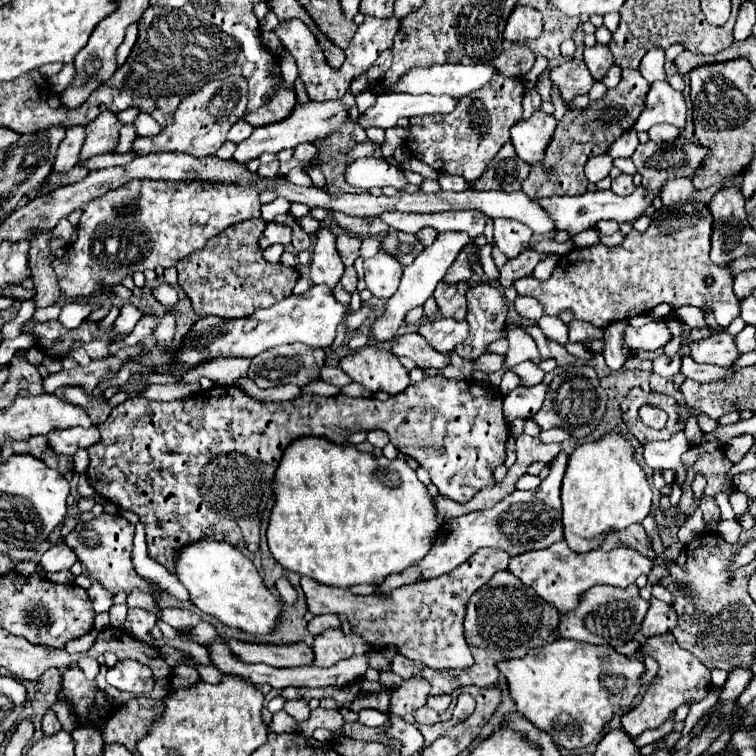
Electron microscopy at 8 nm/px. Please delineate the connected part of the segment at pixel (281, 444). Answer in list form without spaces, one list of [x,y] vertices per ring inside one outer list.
[[[443,375],[425,377],[421,383],[409,385],[387,401],[379,401],[375,397],[355,399],[339,393],[335,397],[299,395],[297,399],[283,403],[265,403],[245,395],[235,385],[221,385],[201,391],[191,399],[171,403],[135,397],[117,405],[109,419],[99,425],[101,443],[97,443],[97,447],[89,447],[87,475],[89,483],[101,497],[139,515],[147,533],[149,557],[175,573],[177,553],[189,543],[197,543],[201,539],[225,541],[249,551],[259,549],[261,511],[273,501],[271,483],[281,455],[293,439],[305,435],[325,437],[333,443],[345,445],[347,437],[355,431],[383,429],[401,453],[413,457],[429,471],[433,485],[443,497],[467,503],[483,487],[493,485],[493,471],[505,461],[509,423],[505,421],[501,407],[501,393],[491,385],[481,385],[473,379],[447,379]]]

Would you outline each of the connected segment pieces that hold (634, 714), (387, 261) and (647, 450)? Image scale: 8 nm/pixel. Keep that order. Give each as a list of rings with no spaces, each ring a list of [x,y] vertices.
[[[671,633],[665,635],[657,635],[657,637],[647,637],[641,643],[641,653],[649,653],[657,663],[659,663],[659,671],[655,675],[655,679],[649,683],[647,693],[643,697],[643,701],[633,707],[631,711],[627,711],[621,717],[623,729],[631,735],[637,737],[647,729],[657,729],[663,725],[663,721],[685,701],[693,699],[693,701],[701,701],[707,695],[709,689],[709,679],[711,679],[711,671],[695,657],[689,655],[689,651],[681,649],[675,641],[675,637]]]
[[[379,251],[371,259],[365,259],[365,283],[375,297],[389,299],[399,287],[401,273],[403,265],[385,251]]]
[[[679,431],[667,441],[653,441],[643,445],[643,461],[649,467],[671,467],[676,471],[675,483],[682,489],[686,480],[686,469],[681,463],[681,455],[689,449],[685,433]]]

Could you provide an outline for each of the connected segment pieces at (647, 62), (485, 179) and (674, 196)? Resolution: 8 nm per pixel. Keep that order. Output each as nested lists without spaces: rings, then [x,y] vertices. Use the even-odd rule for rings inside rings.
[[[653,49],[653,51],[647,51],[643,61],[641,61],[641,75],[649,81],[649,83],[655,83],[655,81],[663,81],[667,75],[663,71],[663,63],[665,63],[665,53],[663,49]]]
[[[505,143],[493,163],[489,163],[485,175],[477,179],[473,185],[475,189],[501,189],[501,191],[519,191],[521,183],[529,175],[531,167],[525,167],[511,143]]]
[[[677,177],[677,179],[667,179],[661,187],[661,201],[665,207],[675,205],[677,201],[687,201],[695,193],[695,187],[689,177]]]

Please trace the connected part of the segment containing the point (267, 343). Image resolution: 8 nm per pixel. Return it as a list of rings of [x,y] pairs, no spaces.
[[[311,285],[303,295],[291,295],[273,307],[257,309],[253,315],[243,319],[223,319],[223,317],[203,317],[193,325],[189,337],[183,341],[179,353],[175,353],[179,361],[179,369],[189,369],[205,359],[215,357],[257,357],[261,351],[271,347],[279,347],[285,343],[305,343],[309,347],[329,349],[337,335],[337,325],[345,321],[349,333],[355,333],[363,321],[373,311],[371,305],[361,305],[357,311],[351,311],[347,305],[339,303],[329,287]]]

